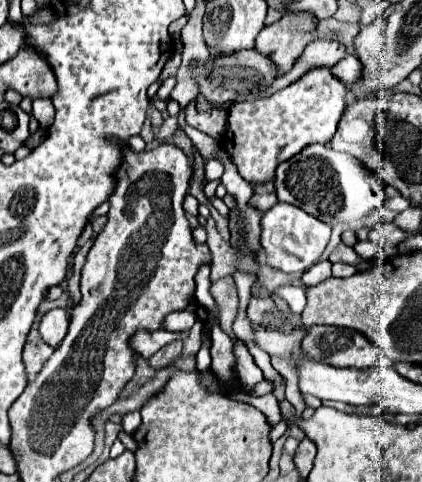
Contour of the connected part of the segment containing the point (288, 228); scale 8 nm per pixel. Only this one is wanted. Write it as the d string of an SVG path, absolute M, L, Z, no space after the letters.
M277 202L271 210L267 210L261 218L261 248L265 254L265 260L269 266L283 270L283 272L305 272L313 264L319 262L327 242L331 236L331 226L309 216L307 212L285 204Z

